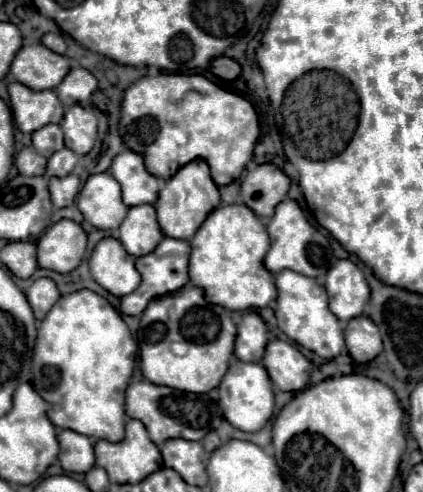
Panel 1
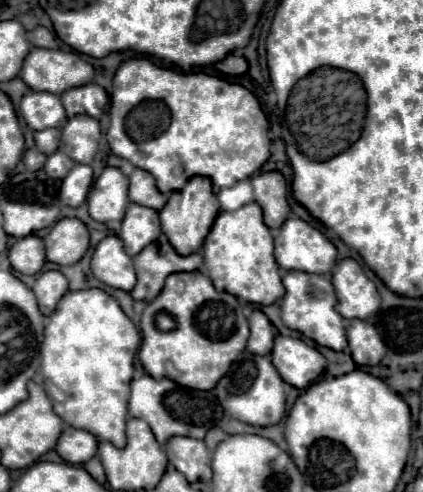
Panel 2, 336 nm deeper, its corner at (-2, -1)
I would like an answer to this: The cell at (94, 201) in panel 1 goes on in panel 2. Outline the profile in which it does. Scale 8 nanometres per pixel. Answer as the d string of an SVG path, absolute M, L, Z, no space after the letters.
M104 168L88 196L88 210L96 222L122 220L128 208L128 178L118 168Z

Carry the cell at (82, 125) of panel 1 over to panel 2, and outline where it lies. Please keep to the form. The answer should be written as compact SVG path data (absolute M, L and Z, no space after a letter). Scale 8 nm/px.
M86 114L74 116L62 128L64 152L80 164L90 164L94 160L98 140L100 140L100 124L92 116Z

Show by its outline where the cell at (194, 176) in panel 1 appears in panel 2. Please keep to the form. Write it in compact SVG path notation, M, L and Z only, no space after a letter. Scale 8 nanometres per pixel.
M192 176L182 190L172 192L168 196L166 206L160 210L160 222L162 222L162 232L166 234L166 238L170 240L170 244L174 246L174 250L180 256L188 256L192 252L198 252L214 218L220 212L220 202L216 198L216 194L212 192L212 182L208 178L202 176Z

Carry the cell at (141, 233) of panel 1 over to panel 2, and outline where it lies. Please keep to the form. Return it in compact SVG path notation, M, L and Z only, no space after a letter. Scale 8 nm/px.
M130 204L120 230L120 240L124 242L128 256L136 256L146 244L154 242L158 236L160 236L158 212L146 206Z

